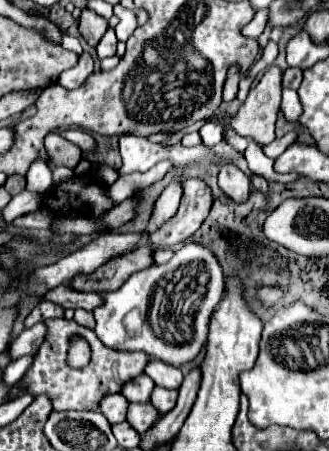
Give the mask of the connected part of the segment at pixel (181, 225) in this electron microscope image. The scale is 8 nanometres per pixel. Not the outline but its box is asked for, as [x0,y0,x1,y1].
[149,178,213,246]

